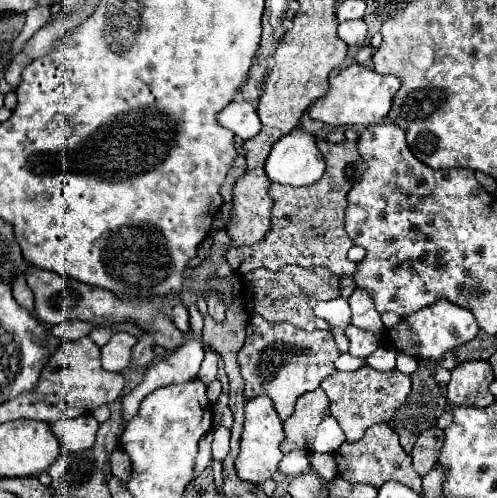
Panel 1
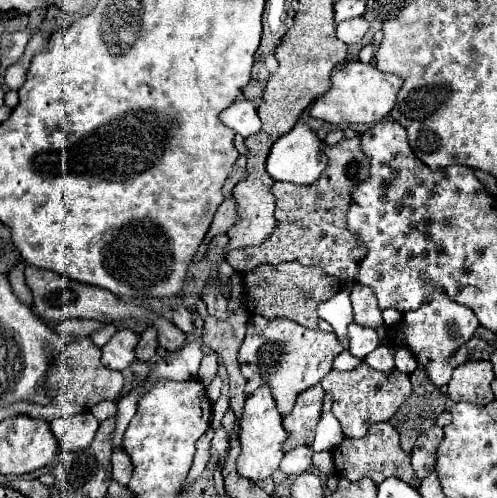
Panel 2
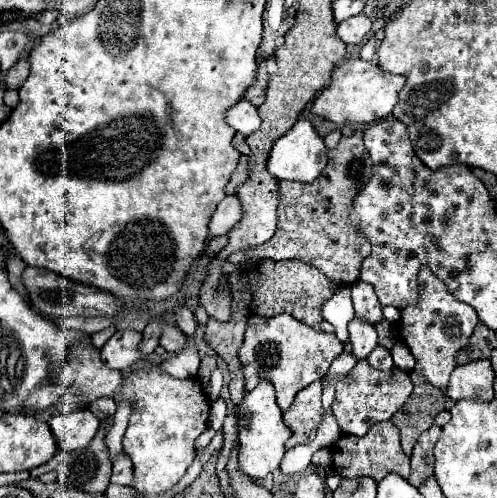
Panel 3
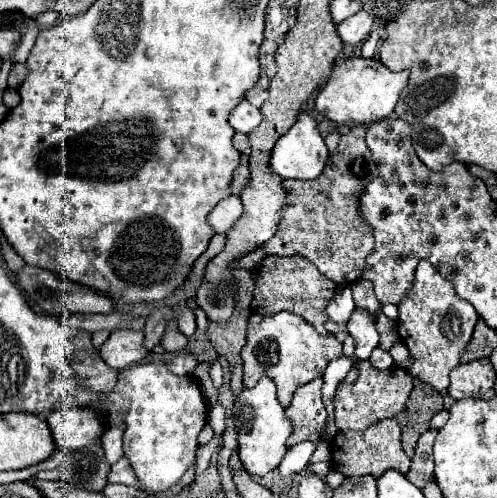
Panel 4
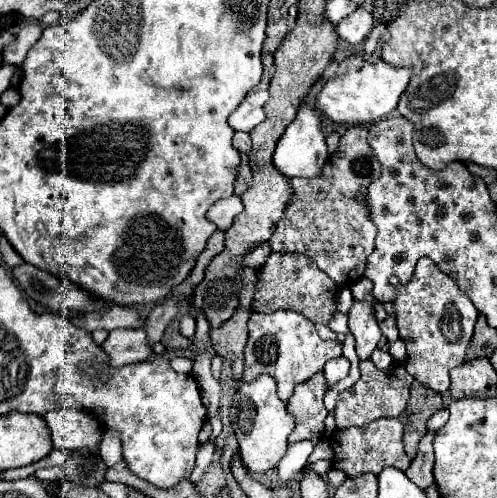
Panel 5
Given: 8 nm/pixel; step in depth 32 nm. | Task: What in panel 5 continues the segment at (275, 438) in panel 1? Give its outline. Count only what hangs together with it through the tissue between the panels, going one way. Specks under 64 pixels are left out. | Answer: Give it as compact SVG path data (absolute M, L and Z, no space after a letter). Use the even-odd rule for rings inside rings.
M268 374L258 376L254 382L242 382L232 398L230 408L230 426L240 444L242 462L252 472L266 472L276 468L280 458L288 448L288 436L294 430L294 418L286 410L286 402L282 402L276 394L276 380Z

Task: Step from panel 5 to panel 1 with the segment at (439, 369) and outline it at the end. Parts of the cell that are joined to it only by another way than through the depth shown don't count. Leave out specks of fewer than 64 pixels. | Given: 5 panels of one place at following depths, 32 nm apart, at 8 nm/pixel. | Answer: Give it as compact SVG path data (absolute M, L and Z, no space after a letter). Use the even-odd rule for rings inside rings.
M436 300L432 306L426 306L414 314L410 314L406 320L412 328L412 344L418 348L418 358L432 360L436 364L436 370L432 376L438 384L444 384L444 380L438 380L438 354L446 354L448 350L454 350L454 348L470 342L476 336L476 332L480 330L474 314L468 308L462 308L448 300Z

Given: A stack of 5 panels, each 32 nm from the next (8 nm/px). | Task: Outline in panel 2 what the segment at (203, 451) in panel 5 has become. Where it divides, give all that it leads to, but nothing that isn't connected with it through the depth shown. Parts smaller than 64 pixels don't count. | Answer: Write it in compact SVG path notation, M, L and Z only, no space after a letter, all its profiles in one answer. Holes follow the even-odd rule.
M218 428L214 438L212 438L212 444L210 444L210 454L216 456L216 458L222 458L224 452L228 448L228 436L226 436L226 430L224 428Z

